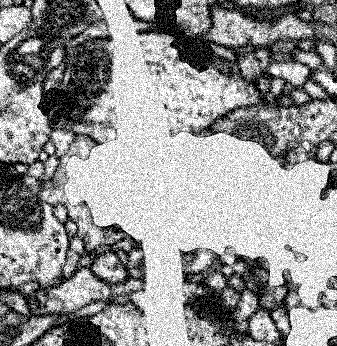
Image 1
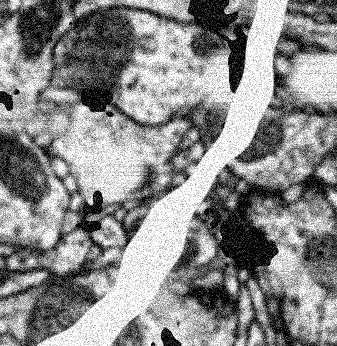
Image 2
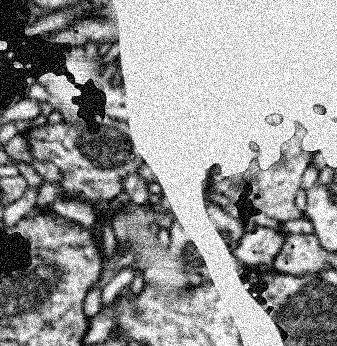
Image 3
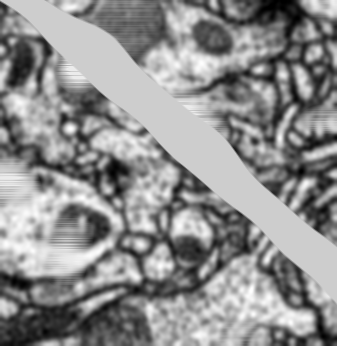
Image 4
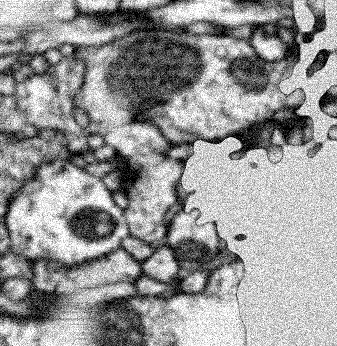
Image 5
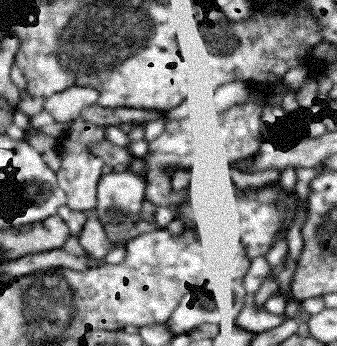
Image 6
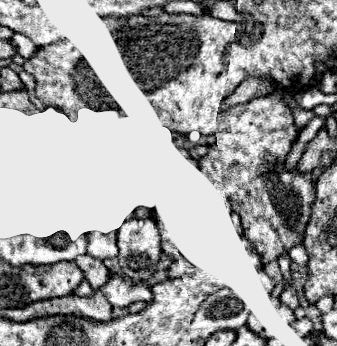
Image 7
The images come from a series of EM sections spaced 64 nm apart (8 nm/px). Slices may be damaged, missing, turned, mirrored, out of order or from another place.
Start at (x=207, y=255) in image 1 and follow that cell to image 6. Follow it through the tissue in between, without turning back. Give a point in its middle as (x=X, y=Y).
(x=118, y=196)

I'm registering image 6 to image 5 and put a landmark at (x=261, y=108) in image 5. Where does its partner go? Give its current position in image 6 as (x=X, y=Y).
(x=227, y=70)

